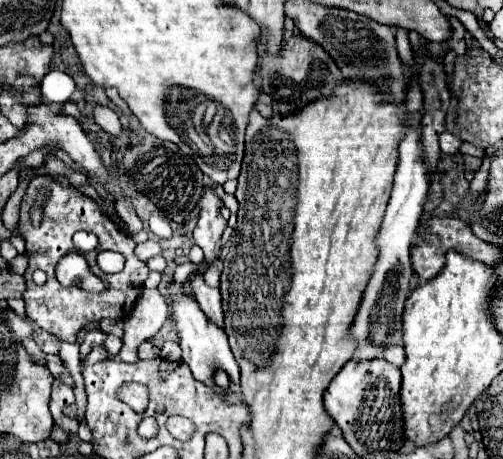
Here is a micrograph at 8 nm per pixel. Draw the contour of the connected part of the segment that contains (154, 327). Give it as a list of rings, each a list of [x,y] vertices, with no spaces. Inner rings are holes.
[[[144,289],[132,313],[124,319],[124,345],[118,353],[120,359],[136,361],[140,343],[154,337],[160,331],[160,327],[168,321],[168,317],[170,305],[166,303],[164,295],[158,289]]]

